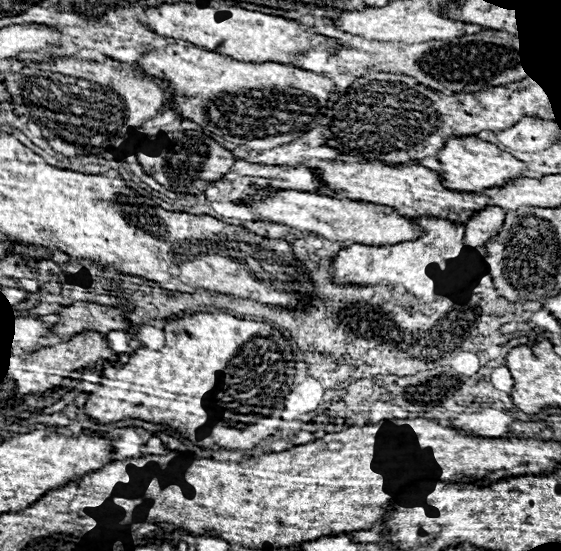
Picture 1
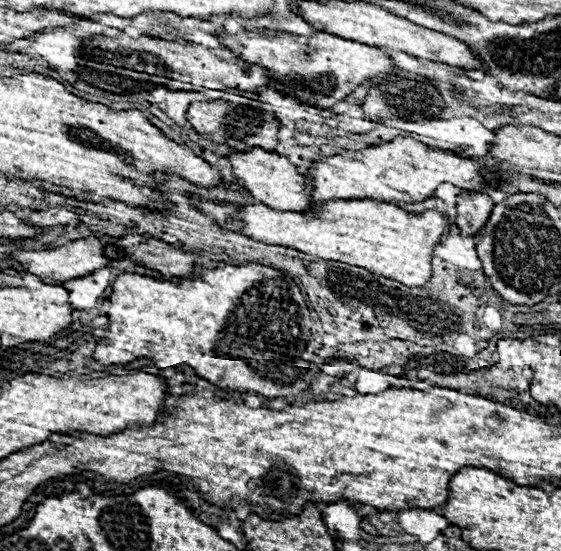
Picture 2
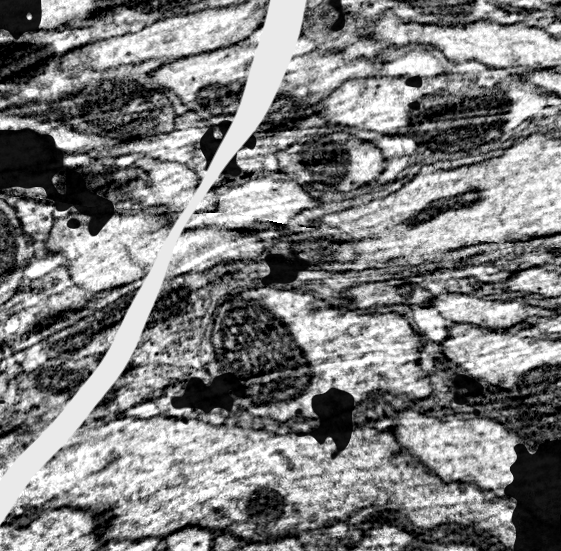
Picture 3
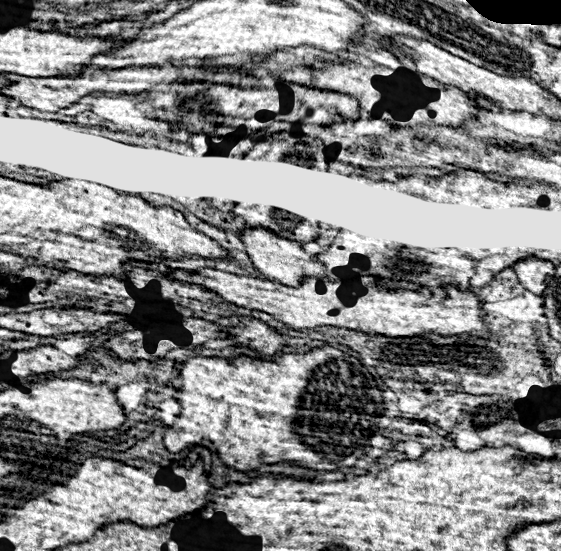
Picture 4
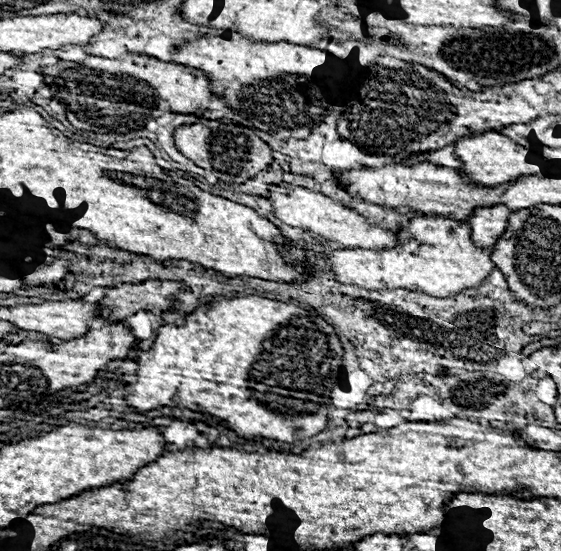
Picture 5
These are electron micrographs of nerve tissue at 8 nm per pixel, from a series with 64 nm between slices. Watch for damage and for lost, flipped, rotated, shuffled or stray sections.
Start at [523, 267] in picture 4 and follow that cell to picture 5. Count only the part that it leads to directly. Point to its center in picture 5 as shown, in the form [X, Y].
[489, 224]

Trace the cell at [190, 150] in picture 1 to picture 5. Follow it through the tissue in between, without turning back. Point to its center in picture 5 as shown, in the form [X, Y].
[233, 154]

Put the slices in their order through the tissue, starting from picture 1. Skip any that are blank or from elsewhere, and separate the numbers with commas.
1, 5, 3, 2, 4

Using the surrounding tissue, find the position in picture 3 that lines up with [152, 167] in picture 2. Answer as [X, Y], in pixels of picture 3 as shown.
[403, 220]

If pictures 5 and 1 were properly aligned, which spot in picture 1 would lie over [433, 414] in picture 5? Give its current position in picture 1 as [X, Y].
[387, 412]

